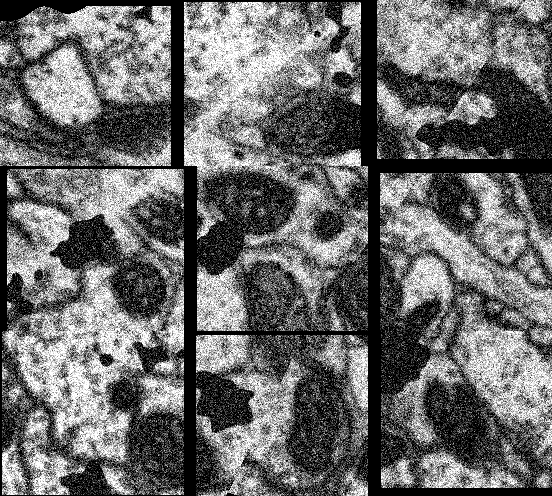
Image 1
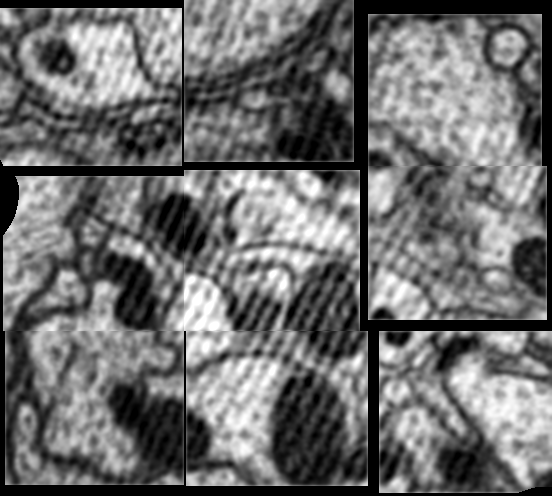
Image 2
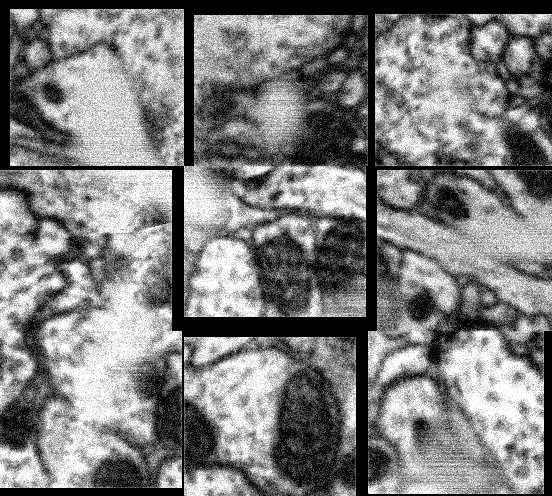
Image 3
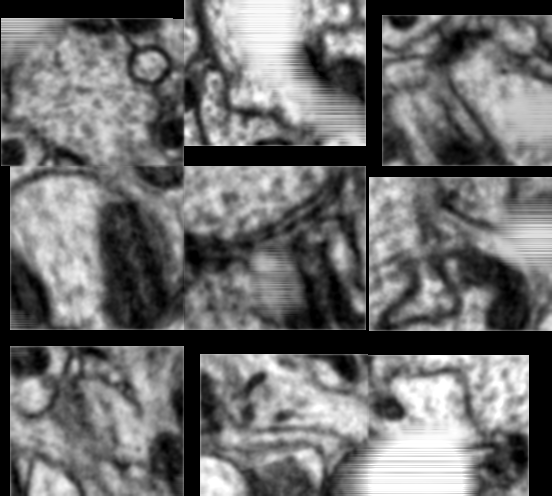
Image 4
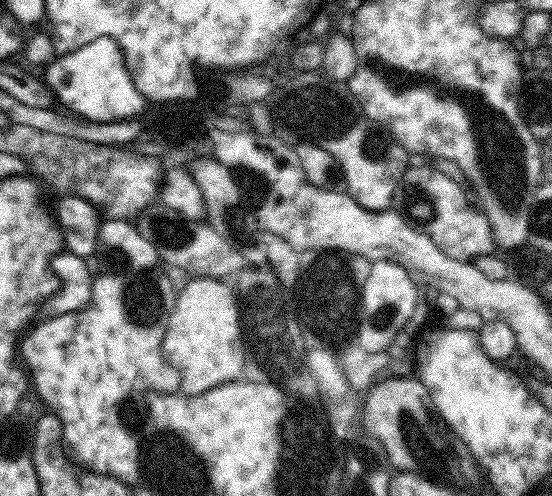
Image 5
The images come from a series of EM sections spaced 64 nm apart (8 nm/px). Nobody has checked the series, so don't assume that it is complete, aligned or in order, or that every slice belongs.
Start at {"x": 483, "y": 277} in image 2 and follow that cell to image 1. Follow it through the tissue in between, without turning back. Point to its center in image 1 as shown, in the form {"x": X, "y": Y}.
{"x": 529, "y": 264}

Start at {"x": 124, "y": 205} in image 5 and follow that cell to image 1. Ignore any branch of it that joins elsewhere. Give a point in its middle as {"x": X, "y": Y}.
{"x": 87, "y": 186}

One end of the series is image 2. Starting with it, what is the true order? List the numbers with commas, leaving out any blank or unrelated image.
2, 4, 3, 5, 1

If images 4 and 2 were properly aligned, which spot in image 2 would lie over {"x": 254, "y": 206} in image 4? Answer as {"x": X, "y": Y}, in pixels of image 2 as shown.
{"x": 240, "y": 44}

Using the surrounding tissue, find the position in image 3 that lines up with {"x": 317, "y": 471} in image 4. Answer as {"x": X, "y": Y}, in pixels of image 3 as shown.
{"x": 308, "y": 244}

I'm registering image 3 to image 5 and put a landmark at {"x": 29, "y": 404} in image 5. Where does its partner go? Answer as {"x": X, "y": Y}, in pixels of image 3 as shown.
{"x": 36, "y": 388}

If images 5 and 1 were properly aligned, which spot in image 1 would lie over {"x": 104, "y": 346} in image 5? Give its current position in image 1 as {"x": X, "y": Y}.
{"x": 92, "y": 333}

